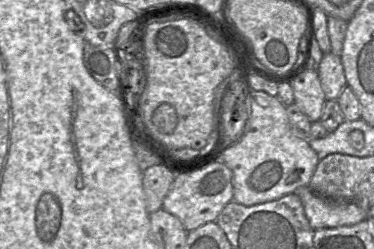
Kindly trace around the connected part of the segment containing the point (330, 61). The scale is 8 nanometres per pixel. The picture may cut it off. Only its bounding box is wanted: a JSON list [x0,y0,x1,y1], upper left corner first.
[317,53,347,100]

